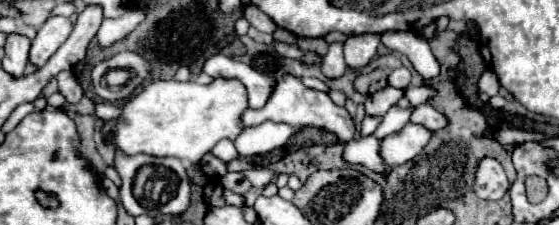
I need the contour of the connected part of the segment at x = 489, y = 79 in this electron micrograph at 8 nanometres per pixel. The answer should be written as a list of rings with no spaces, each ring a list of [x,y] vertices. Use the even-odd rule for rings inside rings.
[[[487,69],[481,75],[481,79],[479,79],[479,91],[487,93],[489,97],[495,97],[497,95],[497,91],[499,91],[499,79],[497,79],[497,75],[491,69]]]

